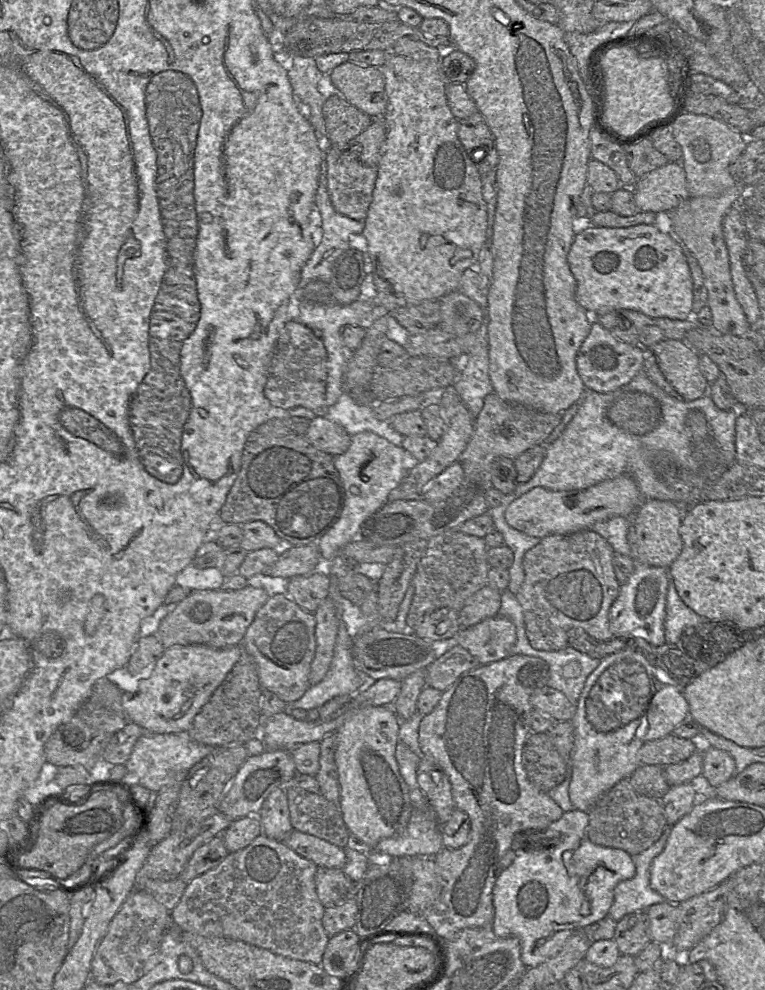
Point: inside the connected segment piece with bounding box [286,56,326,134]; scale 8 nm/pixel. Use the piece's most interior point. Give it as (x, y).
(304, 76)

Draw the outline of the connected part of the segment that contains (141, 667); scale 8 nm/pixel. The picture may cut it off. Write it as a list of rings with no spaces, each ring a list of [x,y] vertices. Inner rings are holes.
[[[156,635],[140,637],[125,668],[132,676],[141,677],[153,667],[164,651],[165,647]]]

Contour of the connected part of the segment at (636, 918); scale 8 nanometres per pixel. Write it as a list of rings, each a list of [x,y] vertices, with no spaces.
[[[636,911],[620,919],[615,927],[613,940],[620,955],[639,954],[651,942],[647,912]]]

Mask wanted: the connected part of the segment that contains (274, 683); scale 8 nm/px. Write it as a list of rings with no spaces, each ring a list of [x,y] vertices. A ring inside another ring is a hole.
[[[287,594],[269,597],[257,611],[242,642],[243,650],[256,663],[261,689],[275,693],[291,704],[310,688],[309,675],[316,651],[316,618],[305,611]]]

